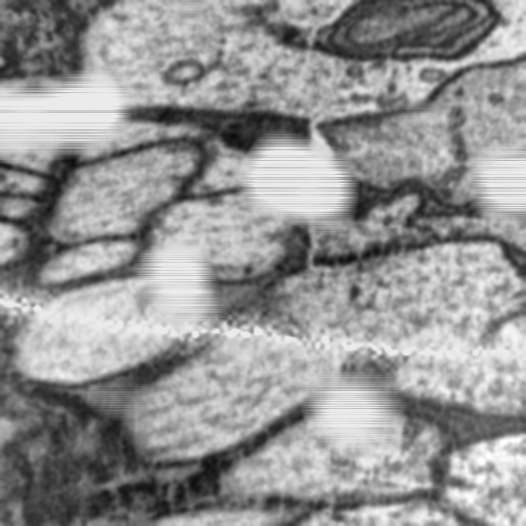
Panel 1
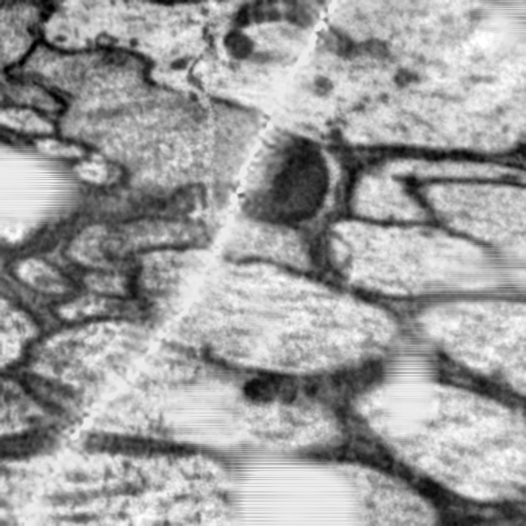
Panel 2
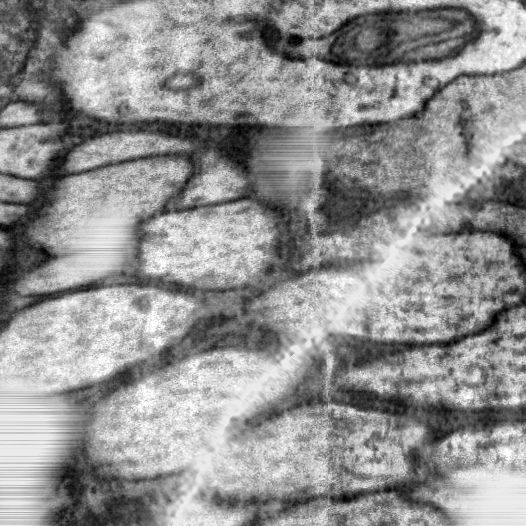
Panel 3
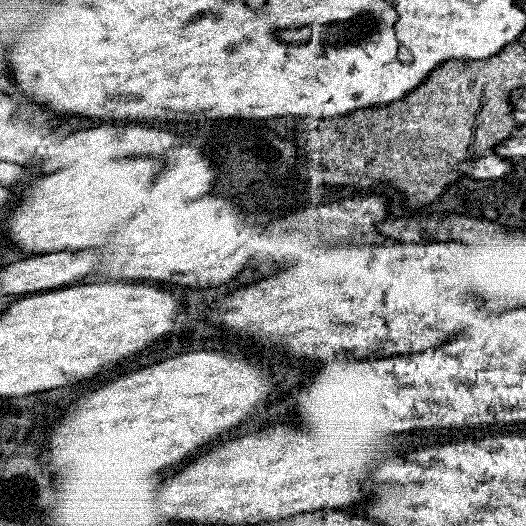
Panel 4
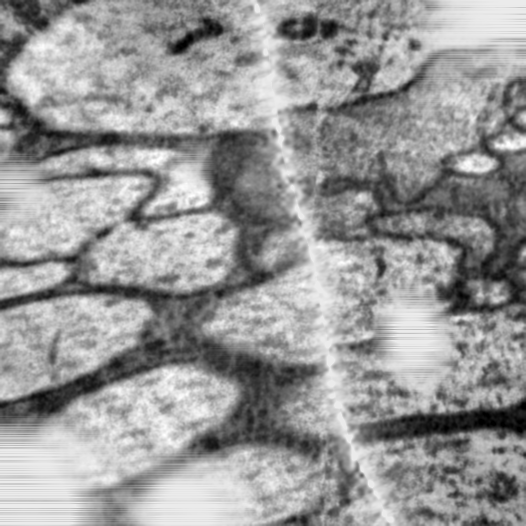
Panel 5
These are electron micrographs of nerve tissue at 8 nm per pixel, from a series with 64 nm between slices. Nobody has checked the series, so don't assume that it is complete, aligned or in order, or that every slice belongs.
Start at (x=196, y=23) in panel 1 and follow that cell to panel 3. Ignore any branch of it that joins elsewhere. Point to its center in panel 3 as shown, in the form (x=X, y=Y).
(x=197, y=56)

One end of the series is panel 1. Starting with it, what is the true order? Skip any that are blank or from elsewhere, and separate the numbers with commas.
1, 3, 4, 5, 2

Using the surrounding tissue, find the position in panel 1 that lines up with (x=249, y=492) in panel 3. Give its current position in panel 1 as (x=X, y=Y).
(x=251, y=501)

